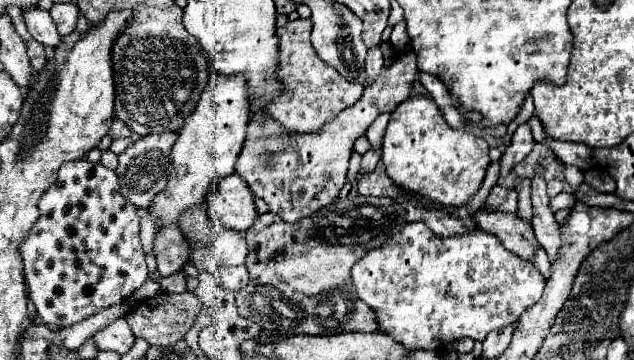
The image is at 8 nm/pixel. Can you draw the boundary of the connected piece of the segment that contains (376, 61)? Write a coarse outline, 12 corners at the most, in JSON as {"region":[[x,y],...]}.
{"region":[[380,48],[368,50],[366,84],[372,84],[380,70],[384,56]]}

